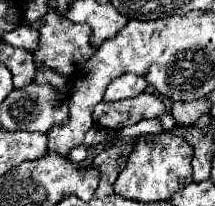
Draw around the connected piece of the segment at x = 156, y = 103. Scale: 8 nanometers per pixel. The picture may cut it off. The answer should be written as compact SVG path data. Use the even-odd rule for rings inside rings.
M147 91L143 95L137 95L135 99L99 103L93 111L93 121L105 129L121 129L121 127L139 123L141 119L151 119L151 117L157 117L163 129L175 127L173 115L171 111L167 111L163 99Z

